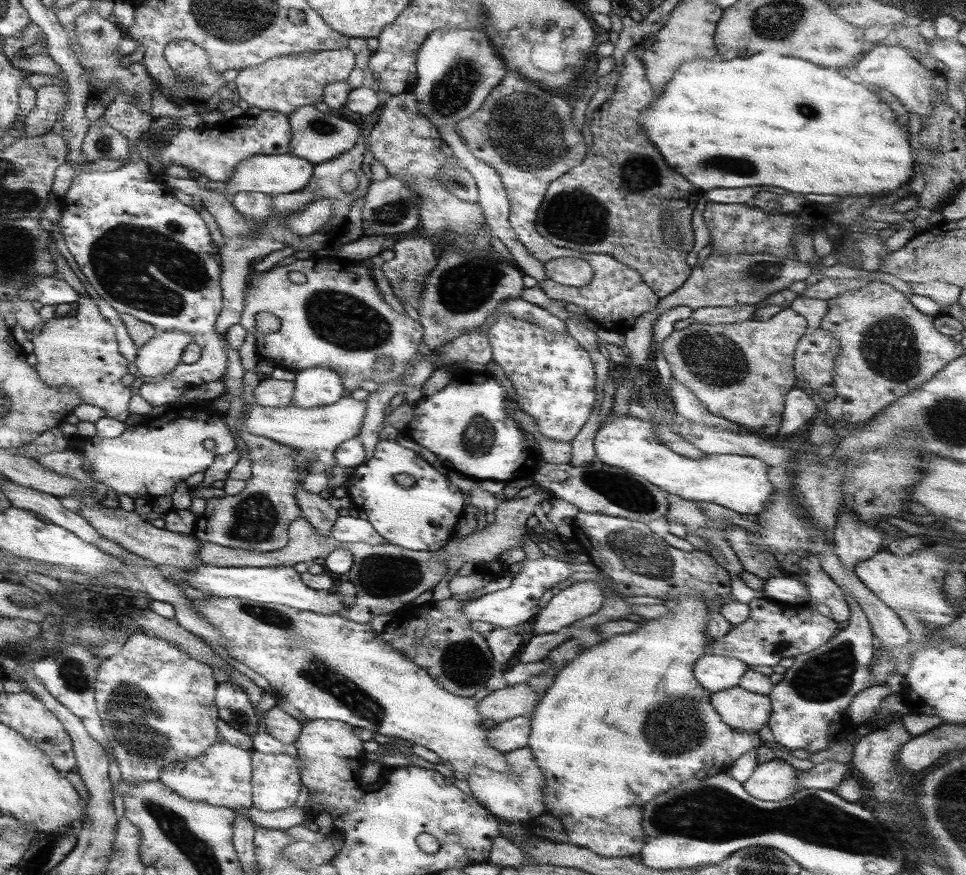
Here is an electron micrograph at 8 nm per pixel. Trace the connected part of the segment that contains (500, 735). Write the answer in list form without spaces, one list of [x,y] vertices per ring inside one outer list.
[[[517,716],[487,731],[488,746],[504,754],[525,748],[529,743],[532,716]]]

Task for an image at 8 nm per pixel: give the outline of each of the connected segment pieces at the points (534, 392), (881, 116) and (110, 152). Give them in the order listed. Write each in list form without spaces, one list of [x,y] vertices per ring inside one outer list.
[[[500,315],[487,330],[496,362],[512,382],[517,403],[532,417],[538,432],[550,440],[571,442],[596,404],[596,375],[589,352],[568,333],[553,333],[510,315]]]
[[[756,54],[752,58],[736,58],[736,60],[728,60],[728,62],[712,62],[712,60],[694,60],[694,62],[686,62],[682,64],[678,70],[676,70],[675,75],[672,80],[668,81],[668,86],[664,88],[664,92],[654,100],[654,104],[646,110],[646,112],[640,112],[640,118],[642,118],[642,126],[646,130],[646,136],[652,140],[652,144],[660,150],[660,154],[664,156],[664,160],[668,162],[670,168],[674,168],[678,174],[682,174],[688,182],[691,182],[694,186],[701,189],[703,192],[707,192],[716,188],[746,188],[746,186],[778,186],[778,188],[784,188],[788,192],[796,192],[796,194],[836,194],[836,196],[878,196],[878,194],[888,194],[888,192],[894,192],[898,188],[902,188],[904,184],[908,184],[916,170],[912,172],[912,162],[914,162],[914,152],[912,152],[912,146],[910,146],[910,136],[906,132],[906,128],[902,124],[898,124],[896,120],[896,114],[890,110],[888,104],[884,104],[874,92],[870,92],[870,88],[864,88],[860,84],[854,84],[848,76],[842,76],[842,72],[838,69],[827,69],[826,67],[821,67],[820,65],[812,64],[806,60],[800,60],[800,58],[790,58],[790,56],[777,55],[764,56],[764,54]]]
[[[102,117],[95,122],[89,122],[82,148],[89,162],[101,158],[120,160],[130,152],[127,137],[112,129]]]

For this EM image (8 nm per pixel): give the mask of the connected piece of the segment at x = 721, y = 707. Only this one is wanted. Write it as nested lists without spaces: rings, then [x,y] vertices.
[[[739,686],[711,693],[710,702],[728,726],[742,732],[758,733],[772,712],[769,695],[748,692]]]

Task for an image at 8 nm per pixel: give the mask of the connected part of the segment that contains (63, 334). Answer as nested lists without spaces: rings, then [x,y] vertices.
[[[53,238],[49,242],[49,248],[58,265],[56,277],[73,286],[81,297],[76,316],[50,319],[41,326],[40,334],[33,336],[33,353],[38,361],[35,366],[36,372],[44,384],[52,388],[73,388],[82,404],[101,408],[108,418],[125,421],[130,416],[129,400],[132,392],[130,387],[122,385],[120,379],[129,373],[129,362],[119,351],[114,325],[102,316],[94,299],[87,297],[88,292],[56,248]]]

